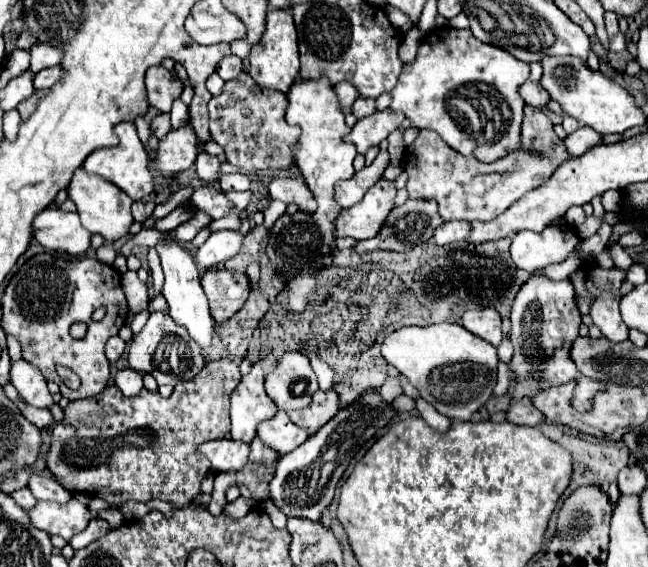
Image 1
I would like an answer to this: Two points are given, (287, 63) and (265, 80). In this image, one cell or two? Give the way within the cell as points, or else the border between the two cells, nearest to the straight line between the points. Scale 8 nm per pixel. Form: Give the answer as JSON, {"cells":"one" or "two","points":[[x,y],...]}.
{"cells":"one","points":[[278,70]]}

